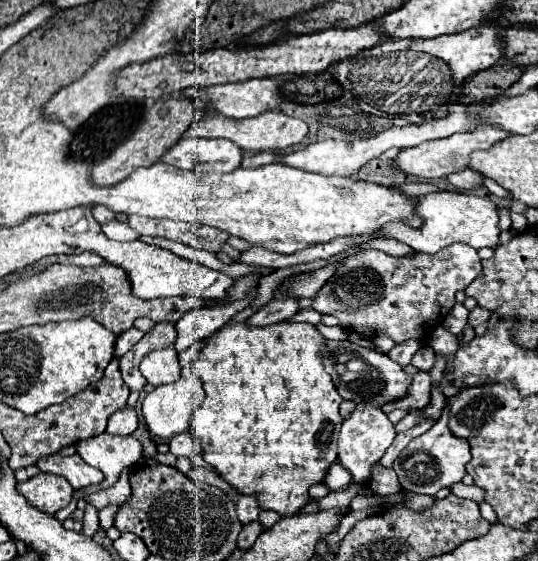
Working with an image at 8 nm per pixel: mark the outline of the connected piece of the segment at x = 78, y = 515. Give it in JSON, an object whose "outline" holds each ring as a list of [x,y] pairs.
{"outline":[[[74,510],[70,514],[70,518],[64,522],[64,526],[68,530],[74,530],[74,532],[82,532],[82,524],[84,524],[84,512],[82,510]]]}

